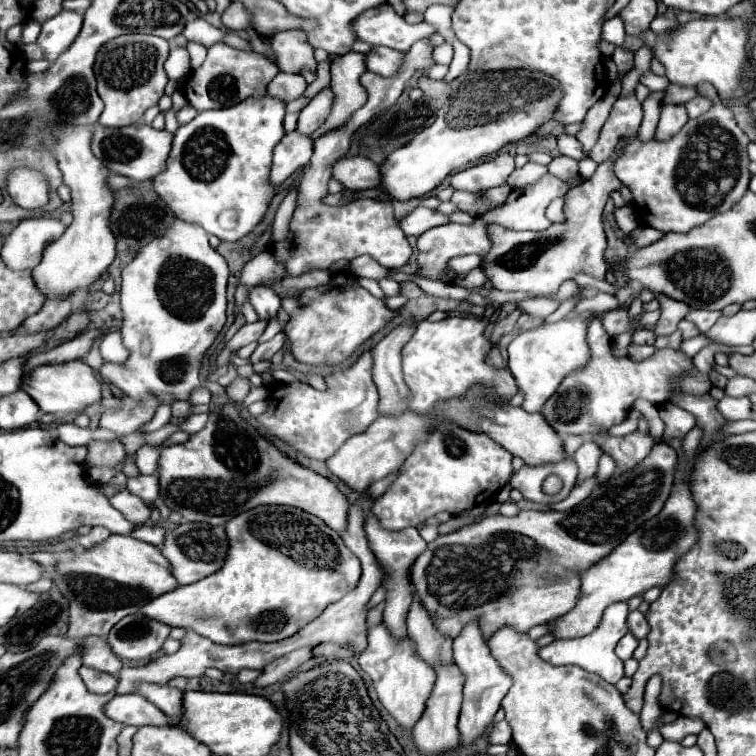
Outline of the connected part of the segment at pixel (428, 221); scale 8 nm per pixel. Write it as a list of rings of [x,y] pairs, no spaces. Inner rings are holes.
[[[415,207],[409,215],[397,219],[397,225],[403,229],[403,233],[409,235],[421,235],[427,229],[433,229],[437,225],[445,225],[449,221],[447,215],[441,215],[439,211],[433,209],[425,209],[425,207]]]

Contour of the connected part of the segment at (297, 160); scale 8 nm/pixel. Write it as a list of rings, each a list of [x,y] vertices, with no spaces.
[[[297,131],[287,133],[281,143],[275,147],[273,155],[273,167],[271,167],[271,185],[279,187],[283,181],[287,181],[297,169],[307,167],[313,153],[311,137],[301,135]]]

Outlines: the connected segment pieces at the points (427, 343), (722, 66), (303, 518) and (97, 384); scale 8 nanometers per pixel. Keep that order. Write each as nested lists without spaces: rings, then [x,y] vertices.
[[[447,317],[443,321],[421,321],[415,327],[415,333],[411,335],[411,341],[405,343],[401,357],[403,357],[403,379],[407,383],[407,387],[413,393],[413,399],[409,401],[409,409],[415,413],[427,413],[431,415],[435,411],[435,407],[441,401],[449,401],[449,399],[463,399],[467,389],[473,385],[483,385],[487,389],[493,389],[497,393],[497,401],[499,403],[507,403],[515,397],[517,393],[517,383],[513,379],[513,375],[507,369],[497,369],[491,363],[487,363],[487,355],[491,351],[491,341],[485,335],[485,327],[487,321],[485,319],[475,319],[475,317]]]
[[[693,19],[669,33],[647,29],[641,35],[643,43],[653,51],[653,57],[667,69],[667,79],[679,85],[711,83],[721,99],[741,97],[755,87],[755,81],[743,83],[741,71],[747,65],[747,29],[739,19]]]
[[[263,505],[245,511],[225,525],[229,537],[229,551],[223,569],[193,583],[177,587],[153,601],[141,613],[169,627],[191,629],[213,643],[239,645],[247,641],[275,643],[295,635],[301,627],[317,619],[323,609],[355,589],[361,577],[361,565],[351,551],[347,551],[337,531],[327,527],[319,517],[287,505]]]
[[[73,359],[71,363],[61,363],[61,365],[43,365],[33,371],[29,377],[31,381],[25,383],[25,391],[37,401],[39,409],[43,413],[55,413],[55,415],[69,415],[69,413],[79,413],[85,407],[99,403],[103,393],[103,379],[97,369],[89,367],[81,359]]]

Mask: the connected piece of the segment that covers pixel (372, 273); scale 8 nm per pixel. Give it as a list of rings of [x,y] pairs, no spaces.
[[[361,255],[361,257],[355,257],[351,261],[351,273],[357,275],[357,277],[367,277],[367,279],[381,281],[381,279],[389,277],[390,270],[387,267],[383,267],[383,265],[379,265],[373,257]]]

